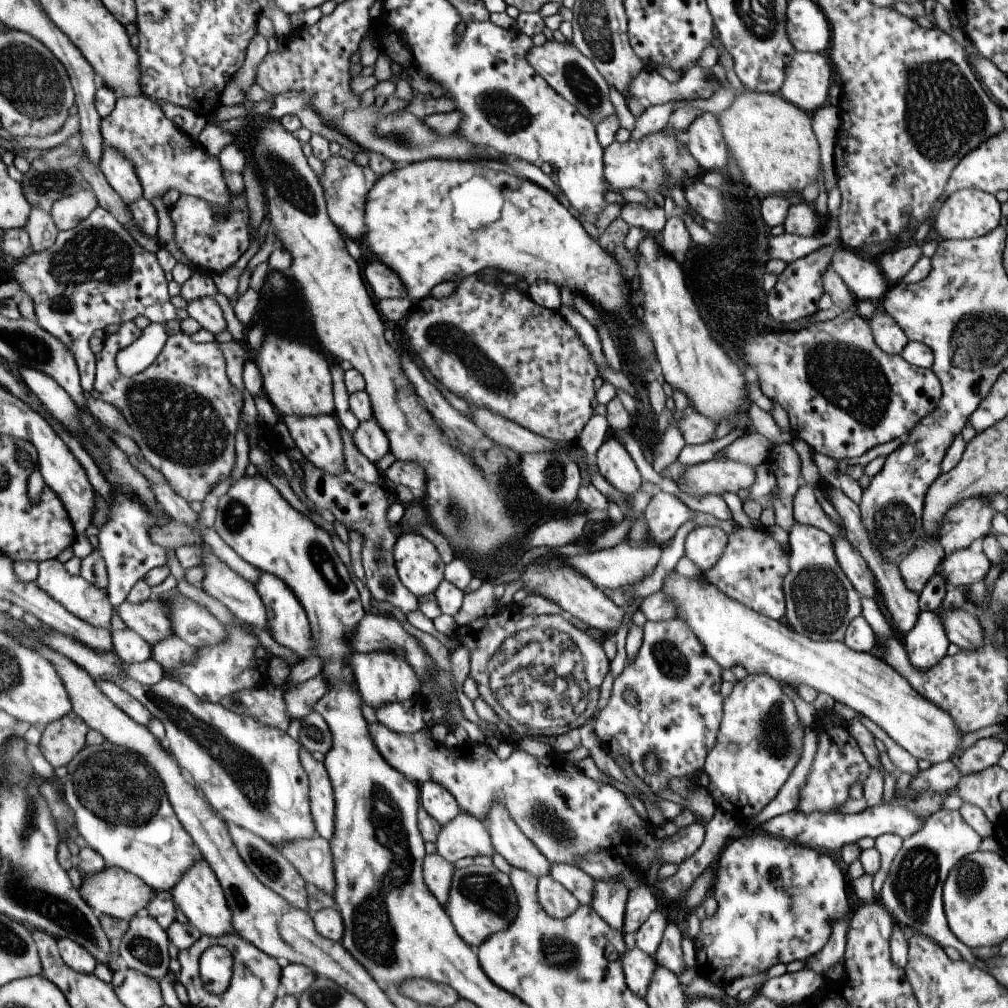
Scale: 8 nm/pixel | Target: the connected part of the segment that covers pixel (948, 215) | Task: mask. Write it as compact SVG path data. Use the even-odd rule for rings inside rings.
M963 189L949 194L941 208L930 218L929 224L942 239L971 239L988 234L999 225L1000 205L994 195L978 189Z

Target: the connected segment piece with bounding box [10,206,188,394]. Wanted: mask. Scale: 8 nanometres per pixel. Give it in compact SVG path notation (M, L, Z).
M99 206L74 228L59 231L53 244L43 252L23 256L13 266L10 278L32 301L36 324L69 348L85 394L90 393L94 382L95 355L88 348L93 331L103 330L109 324L130 322L137 316L161 325L173 320L179 323L188 317L184 309L171 304L168 283L155 254L143 250Z

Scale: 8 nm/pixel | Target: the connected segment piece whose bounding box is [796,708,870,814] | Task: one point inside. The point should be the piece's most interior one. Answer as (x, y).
(838, 764)

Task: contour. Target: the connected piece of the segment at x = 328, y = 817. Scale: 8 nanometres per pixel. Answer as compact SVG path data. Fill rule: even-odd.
M302 747L299 750L299 763L308 779L309 811L313 818L313 825L318 837L331 840L333 836L333 788L329 782L322 762L317 762L311 753Z

